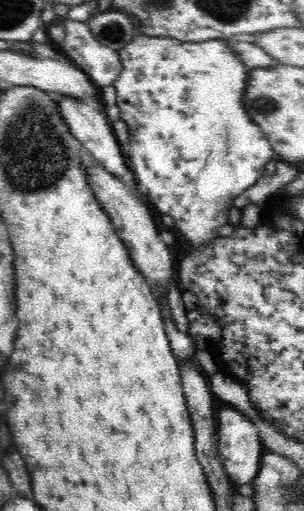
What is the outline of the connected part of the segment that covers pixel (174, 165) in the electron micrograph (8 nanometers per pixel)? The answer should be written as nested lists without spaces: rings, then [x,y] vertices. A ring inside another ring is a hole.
[[[141,33],[136,38],[118,50],[122,60],[123,70],[114,80],[116,88],[116,105],[120,110],[122,119],[129,127],[129,142],[131,145],[131,168],[135,175],[136,189],[144,196],[146,202],[154,206],[159,212],[169,214],[175,219],[174,226],[179,230],[179,234],[185,236],[185,240],[193,247],[193,250],[209,245],[212,241],[219,239],[217,230],[225,224],[229,224],[229,210],[233,207],[233,202],[239,194],[243,194],[247,188],[255,186],[263,178],[263,170],[267,162],[277,158],[273,152],[272,144],[269,143],[268,136],[264,129],[256,122],[243,106],[242,96],[245,92],[248,68],[241,59],[232,51],[230,44],[233,40],[207,40],[205,42],[181,42],[177,39],[165,37],[149,37]]]

